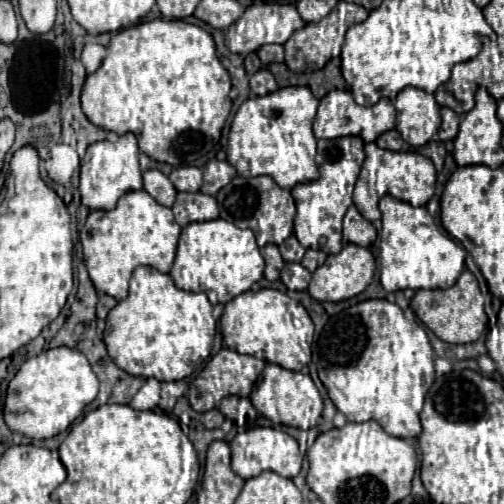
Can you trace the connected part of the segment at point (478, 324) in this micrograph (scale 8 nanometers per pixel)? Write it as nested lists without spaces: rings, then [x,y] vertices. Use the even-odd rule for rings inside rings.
[[[465,270],[457,282],[451,288],[445,290],[417,290],[411,308],[417,314],[417,318],[435,332],[437,338],[449,344],[467,344],[475,342],[487,328],[487,314],[484,310],[484,298],[481,296],[478,281],[475,276]]]

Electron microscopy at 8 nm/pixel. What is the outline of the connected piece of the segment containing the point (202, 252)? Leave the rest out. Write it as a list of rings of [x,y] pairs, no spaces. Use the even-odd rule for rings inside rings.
[[[217,218],[217,220],[207,220],[207,222],[193,222],[183,228],[181,238],[179,238],[179,246],[177,246],[175,264],[169,274],[175,280],[177,288],[187,290],[187,292],[205,292],[209,296],[209,302],[215,306],[217,302],[227,304],[235,296],[247,292],[253,286],[253,282],[257,282],[263,276],[263,268],[265,268],[265,262],[263,262],[263,256],[259,252],[253,232],[241,230],[235,224]]]

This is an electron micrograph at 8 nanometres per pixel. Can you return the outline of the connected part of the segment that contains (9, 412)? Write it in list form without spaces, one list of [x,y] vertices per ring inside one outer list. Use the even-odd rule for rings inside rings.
[[[59,346],[59,348],[49,348],[45,352],[41,352],[39,356],[29,358],[17,372],[17,376],[9,382],[9,390],[7,390],[7,398],[5,398],[5,422],[13,432],[21,432],[29,438],[51,438],[55,434],[65,432],[85,410],[87,404],[91,404],[95,400],[99,392],[99,380],[93,374],[89,360],[85,360],[85,356],[73,348],[67,346]]]

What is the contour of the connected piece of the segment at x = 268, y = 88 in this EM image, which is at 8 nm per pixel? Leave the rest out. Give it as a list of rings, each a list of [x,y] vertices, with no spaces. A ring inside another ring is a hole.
[[[267,68],[259,70],[257,74],[253,74],[251,80],[249,80],[249,84],[251,84],[251,92],[255,96],[265,96],[265,94],[277,90],[277,82],[275,82],[273,74]]]

